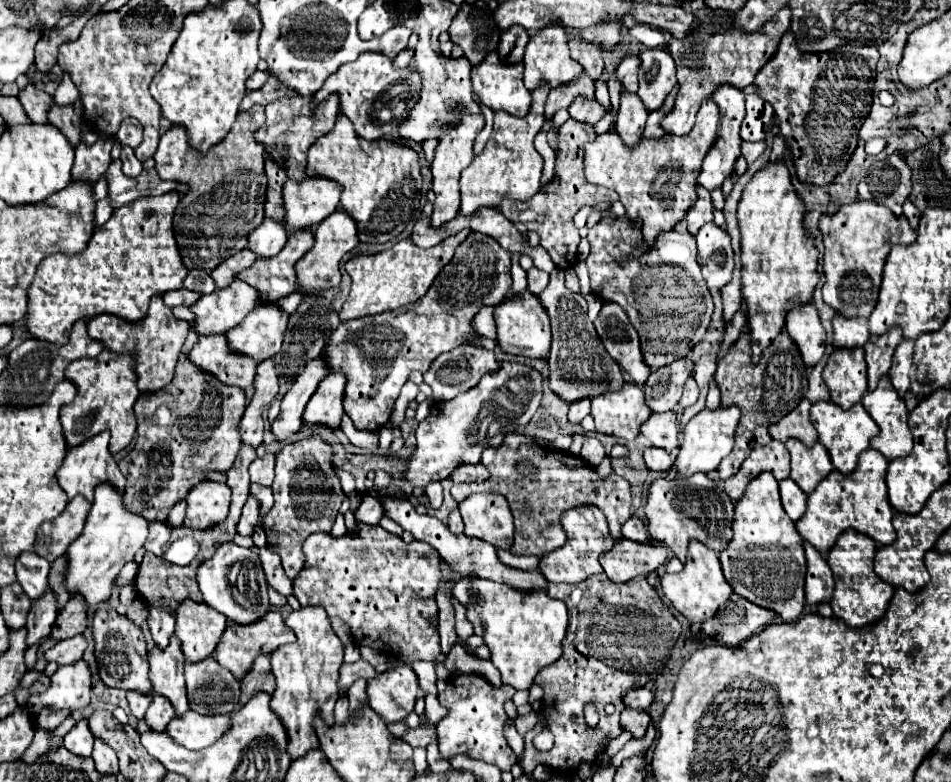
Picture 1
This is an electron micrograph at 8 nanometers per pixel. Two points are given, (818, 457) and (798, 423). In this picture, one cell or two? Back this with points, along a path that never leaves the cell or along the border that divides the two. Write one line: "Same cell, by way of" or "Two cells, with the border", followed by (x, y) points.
Two cells, with the border (785, 442), (790, 437), (795, 437), (798, 438), (800, 441), (803, 441), (806, 445), (812, 446), (818, 440)

